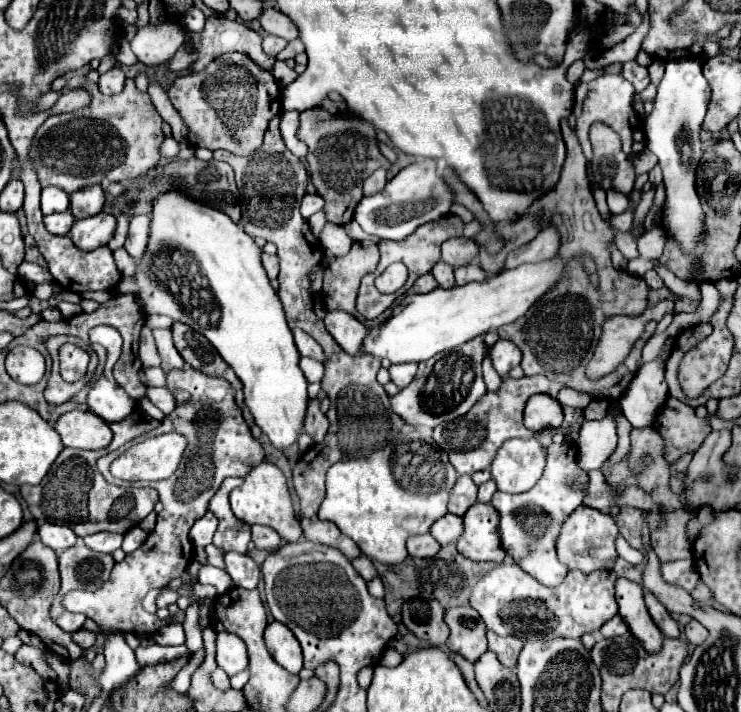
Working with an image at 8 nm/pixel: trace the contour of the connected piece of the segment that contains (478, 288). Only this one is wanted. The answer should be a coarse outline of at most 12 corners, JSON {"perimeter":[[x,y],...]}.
{"perimeter":[[560,260],[406,294],[364,354],[424,362],[498,330],[560,280]]}

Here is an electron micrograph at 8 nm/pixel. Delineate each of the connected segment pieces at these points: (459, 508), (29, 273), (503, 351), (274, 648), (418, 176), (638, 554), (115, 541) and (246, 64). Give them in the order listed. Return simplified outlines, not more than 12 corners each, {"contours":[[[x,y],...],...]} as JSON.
{"contours":[[[460,476],[448,510],[456,516],[476,502],[476,484]],[[22,262],[18,274],[36,284],[52,282],[46,268]],[[498,340],[490,358],[500,376],[520,364],[522,352],[510,340]],[[280,622],[268,624],[266,648],[290,674],[302,670],[296,636]],[[426,158],[400,170],[354,220],[402,240],[446,216],[452,188]],[[621,534],[616,539],[620,557],[634,564],[645,563],[645,554],[632,548]],[[98,532],[84,538],[84,544],[102,554],[120,548],[122,536]],[[238,52],[168,96],[194,148],[260,148],[282,108],[274,76]]]}

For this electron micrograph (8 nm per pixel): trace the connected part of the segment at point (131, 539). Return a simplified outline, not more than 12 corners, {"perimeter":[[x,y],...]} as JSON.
{"perimeter":[[140,526],[124,534],[122,550],[134,552],[146,540]]}

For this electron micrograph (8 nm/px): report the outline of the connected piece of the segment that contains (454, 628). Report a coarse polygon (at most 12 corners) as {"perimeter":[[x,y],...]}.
{"perimeter":[[470,606],[446,610],[446,646],[476,662],[486,650],[486,624]]}

